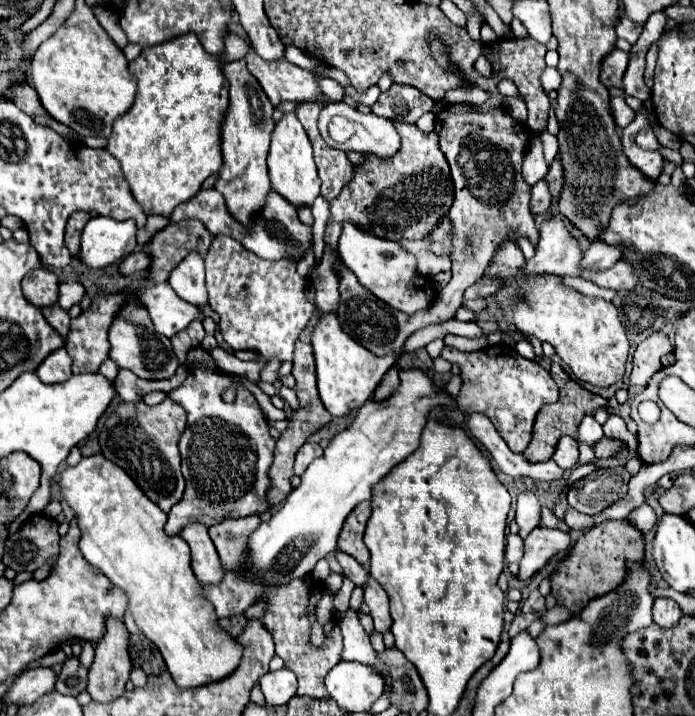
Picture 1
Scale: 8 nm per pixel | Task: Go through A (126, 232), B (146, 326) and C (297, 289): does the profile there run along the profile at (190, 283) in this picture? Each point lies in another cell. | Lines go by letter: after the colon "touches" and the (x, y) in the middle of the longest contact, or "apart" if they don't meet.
A: apart
B: apart
C: touches (204, 280)

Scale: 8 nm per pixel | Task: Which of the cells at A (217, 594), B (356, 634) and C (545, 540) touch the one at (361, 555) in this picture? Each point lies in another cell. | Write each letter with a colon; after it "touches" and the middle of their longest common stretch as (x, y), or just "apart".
A: touches (345, 520)
B: apart
C: apart

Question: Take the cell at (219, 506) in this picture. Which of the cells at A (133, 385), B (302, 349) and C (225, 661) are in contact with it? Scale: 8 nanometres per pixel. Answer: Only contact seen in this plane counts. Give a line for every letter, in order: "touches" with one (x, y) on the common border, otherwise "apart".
A: touches (182, 383)
B: touches (269, 477)
C: touches (164, 527)

